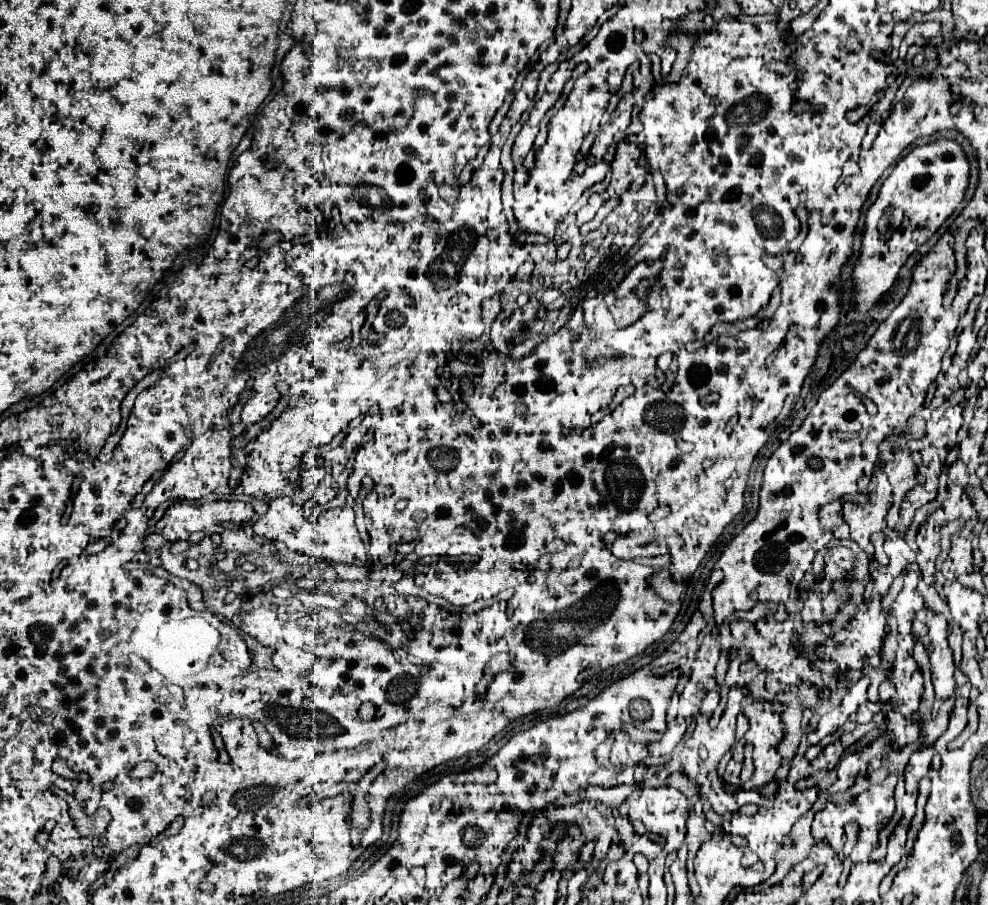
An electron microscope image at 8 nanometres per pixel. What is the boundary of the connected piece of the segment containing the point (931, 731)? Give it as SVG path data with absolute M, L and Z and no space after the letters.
M955 697L949 698L949 713L938 713L935 719L931 719L927 724L921 724L921 734L924 735L926 732L928 740L935 741L946 731L955 700Z

